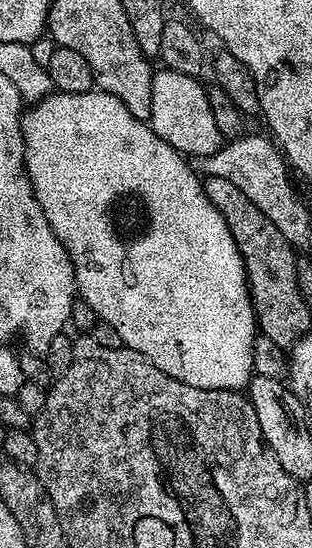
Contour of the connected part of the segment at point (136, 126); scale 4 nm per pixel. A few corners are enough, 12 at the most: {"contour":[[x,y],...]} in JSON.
{"contour":[[101,90],[22,118],[81,303],[197,388],[254,376],[242,255]]}

